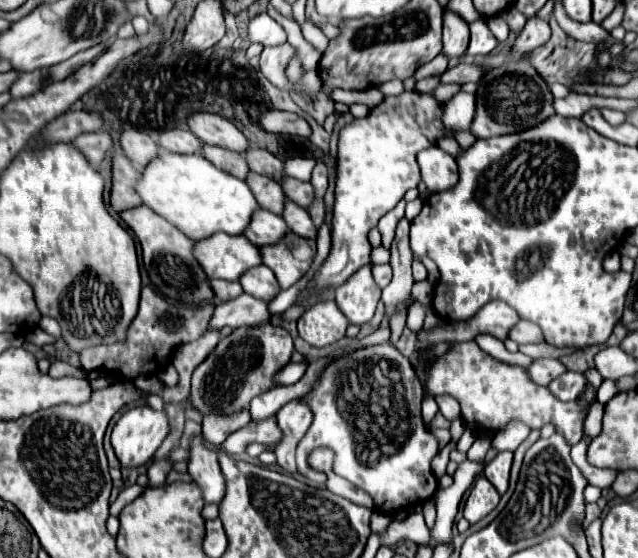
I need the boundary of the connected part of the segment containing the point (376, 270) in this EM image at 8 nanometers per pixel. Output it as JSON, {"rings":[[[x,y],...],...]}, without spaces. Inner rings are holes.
{"rings":[[[389,264],[373,266],[373,278],[375,278],[379,288],[385,288],[391,282],[391,266]]]}

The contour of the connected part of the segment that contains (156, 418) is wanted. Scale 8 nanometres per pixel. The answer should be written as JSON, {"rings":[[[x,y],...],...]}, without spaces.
{"rings":[[[149,404],[133,406],[127,410],[115,424],[113,434],[111,434],[111,444],[113,450],[121,462],[121,466],[141,466],[147,460],[153,458],[161,442],[167,438],[171,426],[169,426],[169,416],[165,410],[153,410]]]}

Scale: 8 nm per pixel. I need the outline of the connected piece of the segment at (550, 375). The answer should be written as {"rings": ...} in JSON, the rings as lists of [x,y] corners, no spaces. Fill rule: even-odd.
{"rings":[[[533,360],[525,372],[531,382],[539,386],[547,386],[555,376],[561,376],[567,368],[559,360]]]}

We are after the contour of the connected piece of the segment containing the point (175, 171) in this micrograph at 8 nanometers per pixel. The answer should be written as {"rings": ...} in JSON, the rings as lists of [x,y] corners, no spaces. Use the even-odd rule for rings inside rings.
{"rings":[[[161,152],[159,158],[151,160],[151,164],[143,170],[137,192],[143,198],[145,206],[175,224],[185,236],[195,242],[209,238],[215,232],[225,232],[231,236],[243,234],[253,214],[261,208],[251,188],[243,180],[219,170],[199,154],[189,156]]]}

